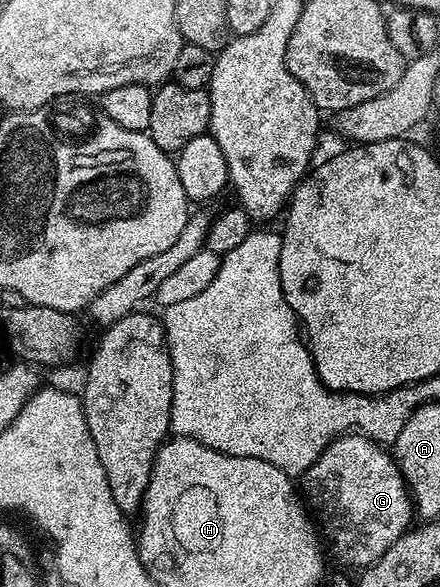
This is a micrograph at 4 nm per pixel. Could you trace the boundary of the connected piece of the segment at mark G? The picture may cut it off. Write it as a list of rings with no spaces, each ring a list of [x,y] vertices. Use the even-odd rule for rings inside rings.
[[[347,433],[333,439],[324,453],[300,477],[300,495],[308,504],[309,510],[316,516],[321,534],[331,539],[330,547],[342,563],[350,567],[365,569],[371,567],[401,535],[411,530],[410,518],[415,518],[414,500],[410,497],[410,488],[401,469],[394,462],[394,456],[383,444],[374,443],[364,435]]]

